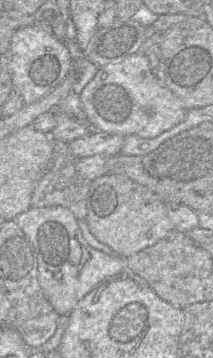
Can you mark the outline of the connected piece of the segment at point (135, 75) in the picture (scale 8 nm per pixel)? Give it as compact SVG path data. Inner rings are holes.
M135 53L99 68L80 93L80 99L93 130L154 138L182 122L187 109L153 75L148 58Z

